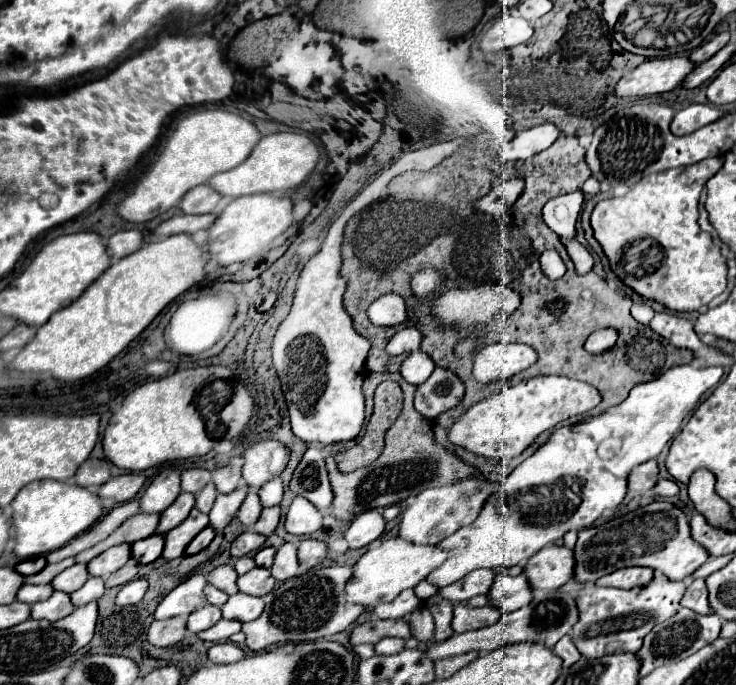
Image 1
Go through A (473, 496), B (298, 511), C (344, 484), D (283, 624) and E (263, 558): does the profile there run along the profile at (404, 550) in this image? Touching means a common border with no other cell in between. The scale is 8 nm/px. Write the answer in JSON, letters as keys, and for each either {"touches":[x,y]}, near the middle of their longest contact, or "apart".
{"A":{"touches":[415,542]},"B":"apart","C":"apart","D":{"touches":[345,594]},"E":"apart"}

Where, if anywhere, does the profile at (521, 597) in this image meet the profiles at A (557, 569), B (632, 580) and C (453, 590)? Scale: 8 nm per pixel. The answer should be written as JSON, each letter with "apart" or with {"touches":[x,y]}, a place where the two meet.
{"A":{"touches":[528,582]},"B":"apart","C":{"touches":[492,582]}}

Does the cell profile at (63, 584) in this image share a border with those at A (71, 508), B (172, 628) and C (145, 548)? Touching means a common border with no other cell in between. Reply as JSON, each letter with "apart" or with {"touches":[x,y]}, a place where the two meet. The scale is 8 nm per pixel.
{"A":"apart","B":"apart","C":"apart"}

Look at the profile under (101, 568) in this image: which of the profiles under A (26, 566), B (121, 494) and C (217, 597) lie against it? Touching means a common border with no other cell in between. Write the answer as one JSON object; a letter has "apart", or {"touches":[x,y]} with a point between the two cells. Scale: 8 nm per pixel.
{"A":"apart","B":"apart","C":"apart"}

